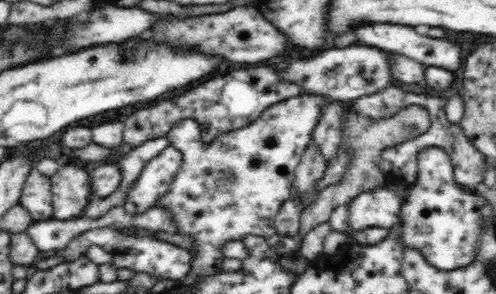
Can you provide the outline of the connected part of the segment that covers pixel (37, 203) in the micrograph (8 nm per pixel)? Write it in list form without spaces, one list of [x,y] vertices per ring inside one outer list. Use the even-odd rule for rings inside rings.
[[[33,166],[23,184],[19,204],[29,211],[31,218],[36,223],[52,218],[51,196],[50,177],[39,173]]]

